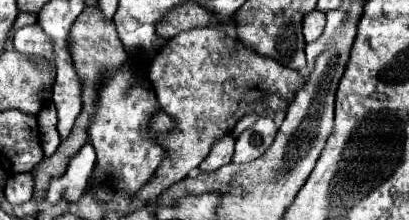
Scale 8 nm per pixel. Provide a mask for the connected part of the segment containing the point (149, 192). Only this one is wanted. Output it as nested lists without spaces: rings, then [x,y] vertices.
[[[219,27],[189,29],[189,31],[181,31],[179,35],[169,39],[167,45],[159,51],[159,55],[151,61],[149,79],[151,79],[153,89],[157,93],[159,105],[167,115],[171,115],[177,121],[177,127],[175,127],[175,131],[157,137],[157,143],[161,147],[165,147],[167,157],[163,159],[163,163],[157,169],[155,177],[137,193],[137,197],[141,201],[145,201],[145,203],[155,201],[167,187],[171,187],[173,183],[185,179],[189,175],[189,171],[199,167],[199,163],[209,155],[213,143],[217,139],[229,135],[233,131],[233,127],[237,125],[237,121],[243,119],[245,115],[255,111],[259,117],[271,115],[271,119],[275,119],[277,111],[273,111],[273,109],[269,109],[261,103],[267,95],[279,95],[281,99],[291,103],[295,93],[305,85],[305,77],[299,71],[283,67],[275,59],[257,55],[253,49],[243,47],[243,45],[245,43],[241,43],[233,35],[227,35],[227,31],[223,31]]]

